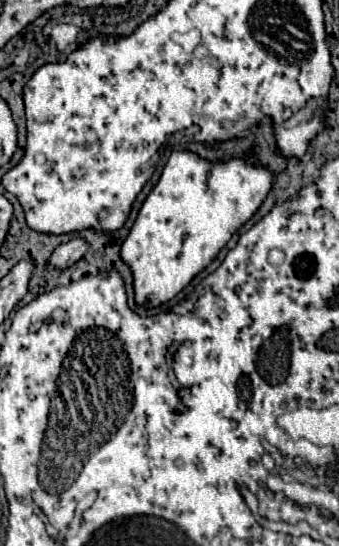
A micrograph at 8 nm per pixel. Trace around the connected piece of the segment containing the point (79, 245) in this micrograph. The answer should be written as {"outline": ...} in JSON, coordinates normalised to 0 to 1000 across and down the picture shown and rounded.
{"outline":[[[209,438],[204,445],[186,445],[156,460],[156,467],[145,471],[145,485],[156,485],[162,493],[198,493],[251,467],[257,452],[263,449],[245,438]]]}

